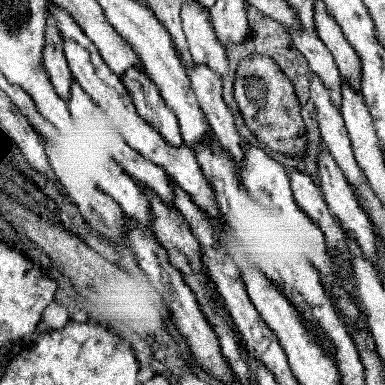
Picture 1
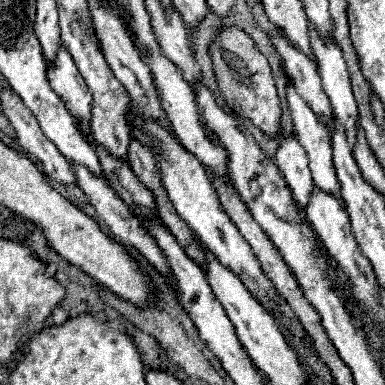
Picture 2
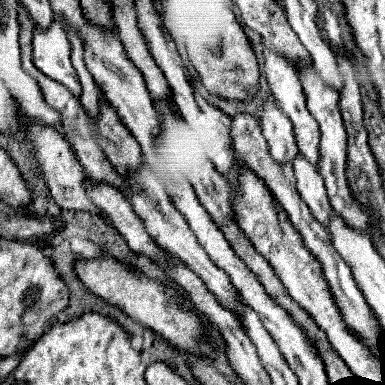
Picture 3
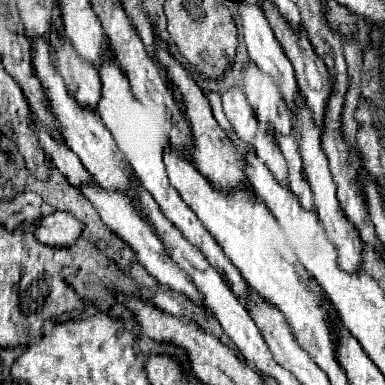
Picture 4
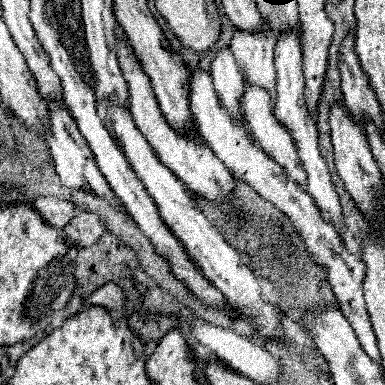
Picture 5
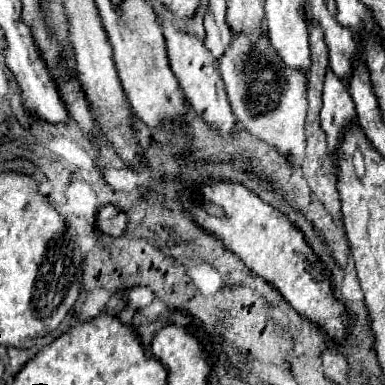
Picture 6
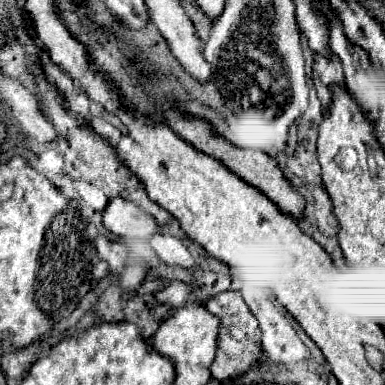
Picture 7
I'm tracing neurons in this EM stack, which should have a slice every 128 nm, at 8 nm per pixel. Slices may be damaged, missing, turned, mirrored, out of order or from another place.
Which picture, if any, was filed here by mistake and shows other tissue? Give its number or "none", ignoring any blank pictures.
none

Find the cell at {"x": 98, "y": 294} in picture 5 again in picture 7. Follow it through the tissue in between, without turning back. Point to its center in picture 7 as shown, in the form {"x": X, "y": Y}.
{"x": 176, "y": 295}

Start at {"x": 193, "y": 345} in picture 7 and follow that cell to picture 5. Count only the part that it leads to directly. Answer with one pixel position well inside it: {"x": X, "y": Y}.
{"x": 172, "y": 366}

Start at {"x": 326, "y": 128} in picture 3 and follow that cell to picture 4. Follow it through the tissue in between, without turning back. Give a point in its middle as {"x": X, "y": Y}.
{"x": 311, "y": 73}

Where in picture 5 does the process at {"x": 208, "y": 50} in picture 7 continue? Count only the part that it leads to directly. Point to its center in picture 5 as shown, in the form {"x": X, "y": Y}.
{"x": 256, "y": 106}

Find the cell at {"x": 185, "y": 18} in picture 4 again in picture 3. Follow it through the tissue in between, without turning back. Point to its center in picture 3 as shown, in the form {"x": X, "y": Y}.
{"x": 216, "y": 45}

